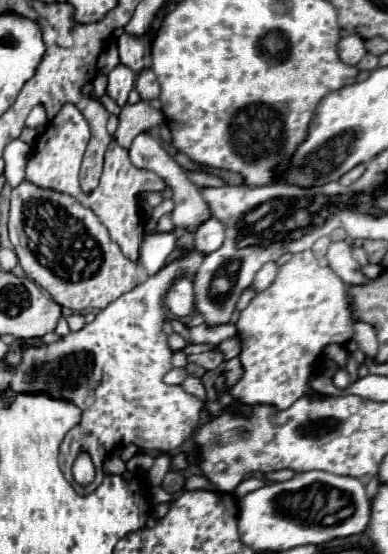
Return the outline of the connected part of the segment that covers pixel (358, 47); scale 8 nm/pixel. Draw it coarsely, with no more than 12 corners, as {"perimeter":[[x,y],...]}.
{"perimeter":[[352,34],[340,40],[344,64],[356,66],[366,54],[364,38]]}

